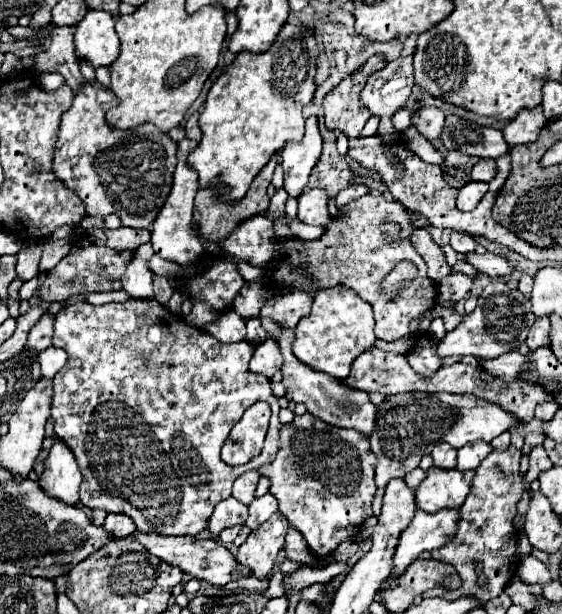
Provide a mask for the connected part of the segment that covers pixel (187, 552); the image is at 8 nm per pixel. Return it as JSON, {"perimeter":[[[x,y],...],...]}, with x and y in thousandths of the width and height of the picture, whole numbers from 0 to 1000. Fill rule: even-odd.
{"perimeter":[[[246,868],[246,881],[281,910],[306,917],[313,923],[320,923],[327,933],[338,933],[349,943],[363,943],[377,953],[402,953],[409,946],[423,946],[431,940],[445,940],[448,930],[445,923],[434,923],[431,917],[423,917],[416,910],[416,904],[391,888],[388,881],[377,878],[349,878],[349,875],[288,875],[288,871],[249,871]]]}

